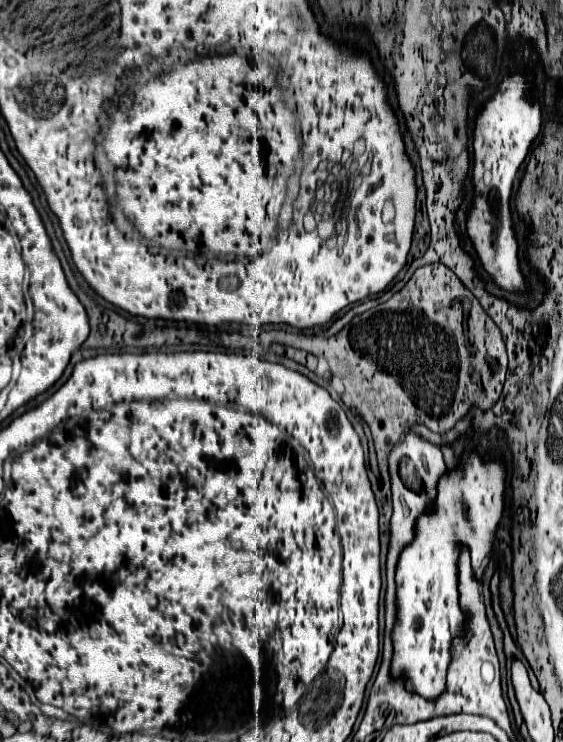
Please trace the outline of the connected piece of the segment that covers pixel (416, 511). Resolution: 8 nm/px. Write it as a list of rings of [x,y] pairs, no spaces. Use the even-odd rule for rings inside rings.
[[[406,428],[402,432],[402,438],[392,446],[388,454],[388,472],[392,482],[392,518],[390,518],[390,542],[388,542],[386,564],[396,564],[400,546],[404,546],[408,538],[412,538],[412,522],[432,507],[436,497],[436,482],[440,480],[440,474],[446,472],[446,464],[438,446],[434,446],[432,442],[424,440],[422,436]],[[412,482],[418,482],[420,486],[412,486]]]

